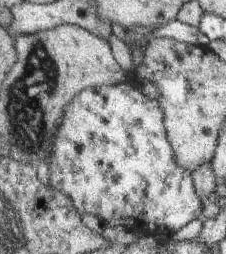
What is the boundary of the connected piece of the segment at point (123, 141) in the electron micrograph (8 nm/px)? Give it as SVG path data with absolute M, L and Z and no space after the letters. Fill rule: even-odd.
M124 82L123 84L116 84L115 86L104 86L103 88L89 88L85 92L81 92L79 96L73 99L73 102L65 108L65 116L63 122L61 122L61 128L57 130L57 138L53 142L53 152L51 152L51 160L49 160L48 169L50 171L48 186L64 192L73 200L75 208L81 214L93 214L99 220L104 222L115 222L117 216L123 218L127 216L127 210L131 210L131 204L133 204L133 210L139 210L139 222L141 222L141 216L145 214L145 222L147 222L147 214L149 214L149 234L159 234L165 236L167 233L179 230L183 226L187 226L191 220L195 218L203 218L201 212L203 212L202 200L197 194L195 185L193 184L194 173L191 170L185 170L181 168L176 161L176 149L173 148L172 141L169 140L164 108L161 108L160 101L149 96L145 96L143 92L139 92L137 86L133 86L131 82Z

